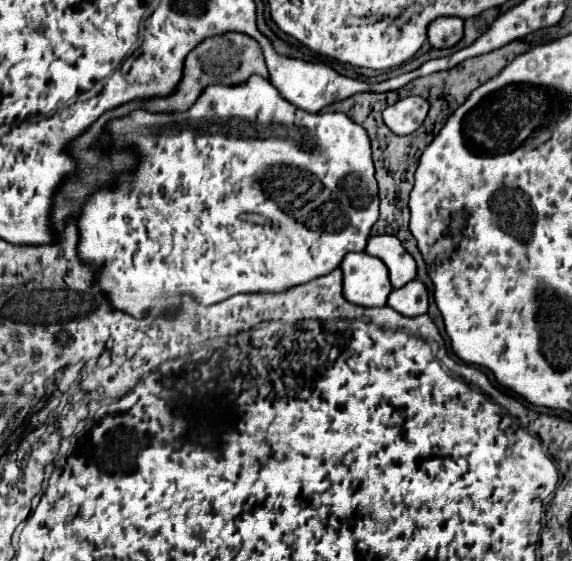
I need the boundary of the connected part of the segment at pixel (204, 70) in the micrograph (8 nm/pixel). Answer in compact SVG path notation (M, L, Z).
M224 33L220 37L210 37L208 41L204 41L204 45L198 45L188 55L188 61L184 65L184 81L180 83L180 89L176 89L176 93L172 97L150 99L150 101L132 101L128 105L122 105L116 111L120 117L124 117L124 113L128 115L128 111L132 113L136 109L146 109L150 113L182 113L182 111L188 111L196 103L196 97L200 97L200 93L204 93L206 87L210 87L210 85L242 85L252 75L260 75L260 77L268 79L268 69L266 69L260 45L248 35Z

